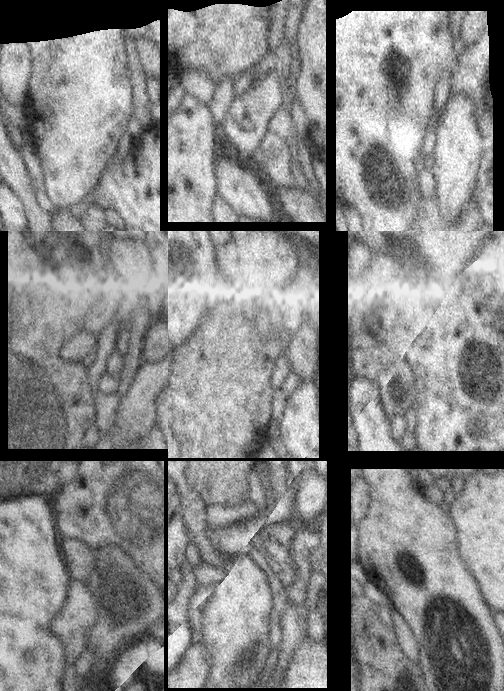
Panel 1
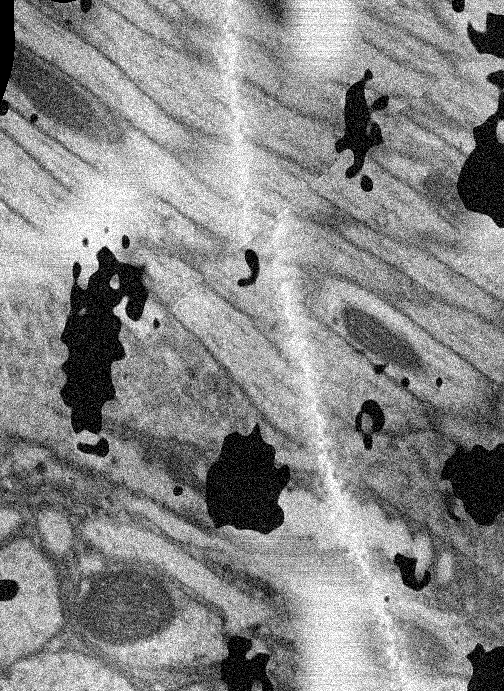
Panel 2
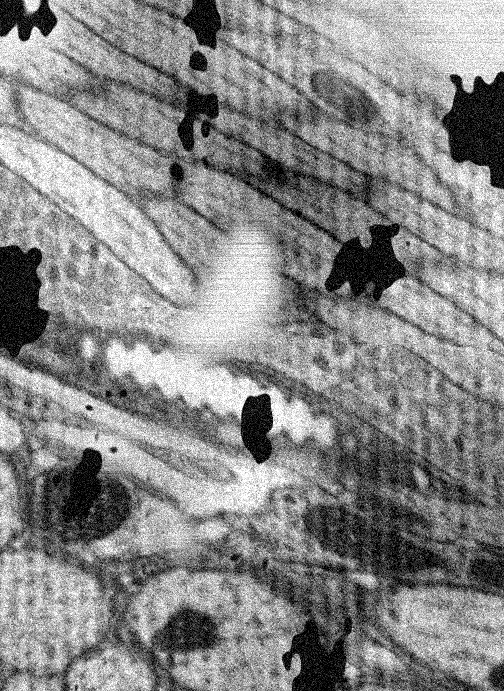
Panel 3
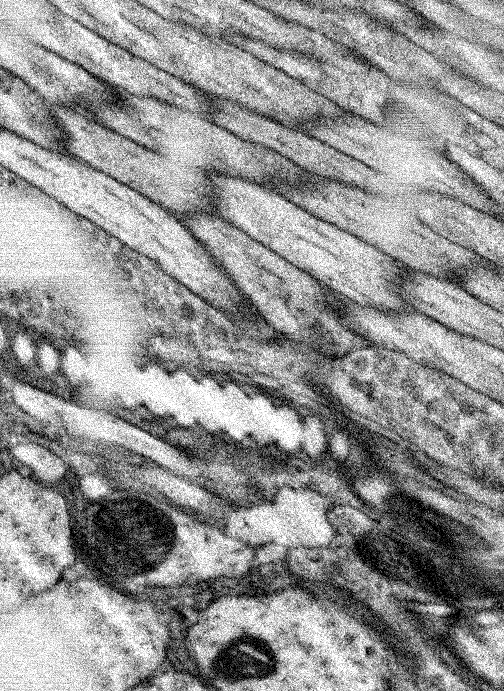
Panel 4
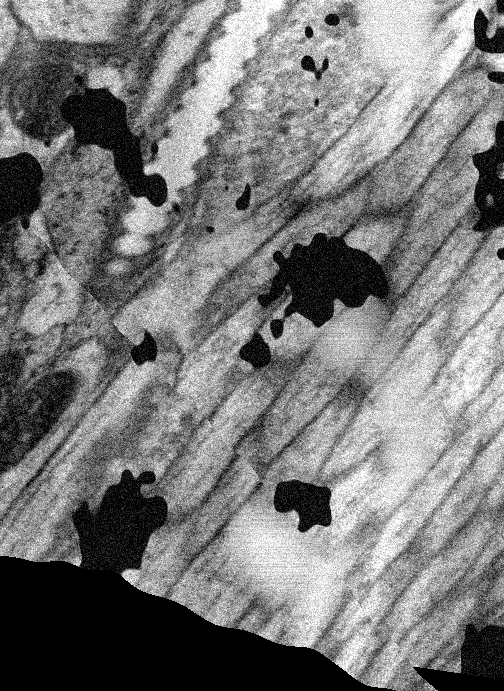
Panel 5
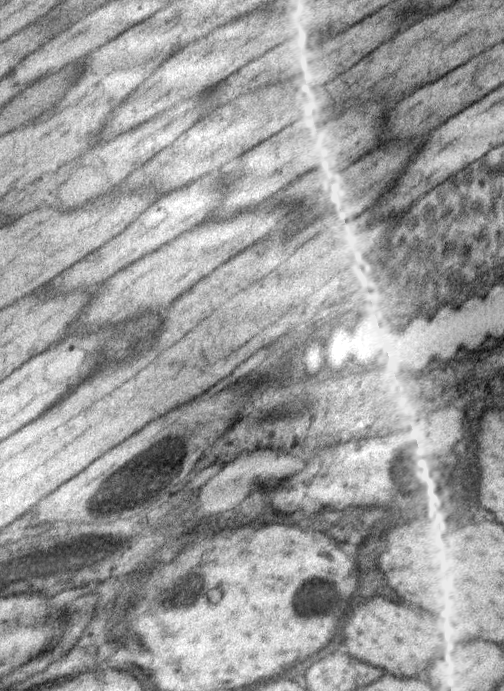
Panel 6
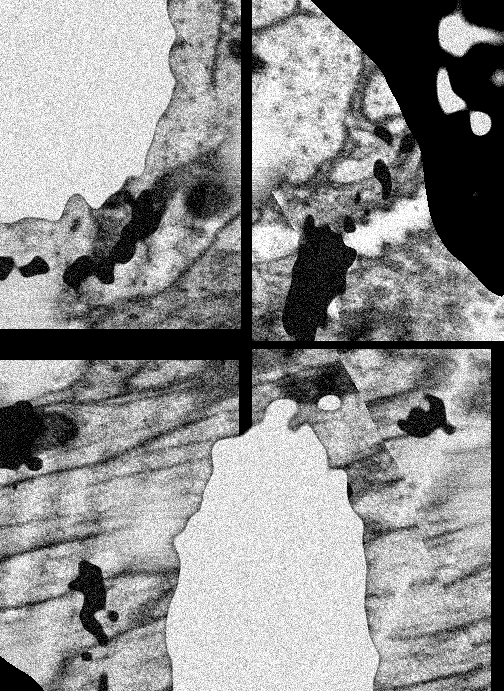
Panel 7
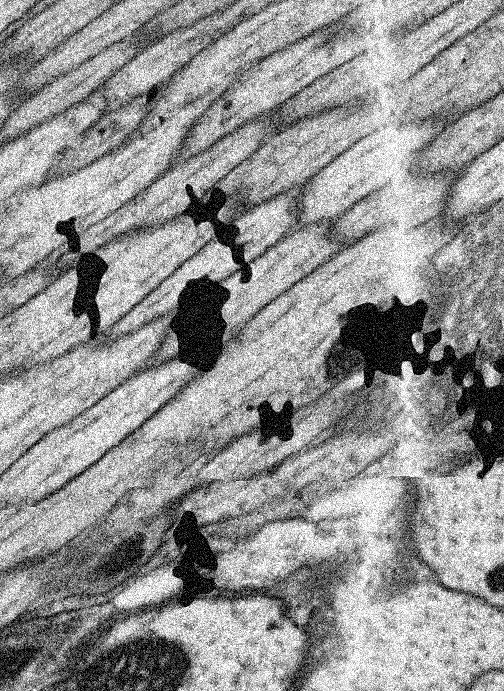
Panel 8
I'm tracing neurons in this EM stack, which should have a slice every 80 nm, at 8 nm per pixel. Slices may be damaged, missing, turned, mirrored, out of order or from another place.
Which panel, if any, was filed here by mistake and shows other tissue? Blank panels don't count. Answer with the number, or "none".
1

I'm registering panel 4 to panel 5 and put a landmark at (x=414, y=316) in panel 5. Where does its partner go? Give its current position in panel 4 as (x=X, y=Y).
(x=276, y=129)

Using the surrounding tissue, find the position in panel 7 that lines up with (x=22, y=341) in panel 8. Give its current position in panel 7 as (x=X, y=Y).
(x=130, y=668)

